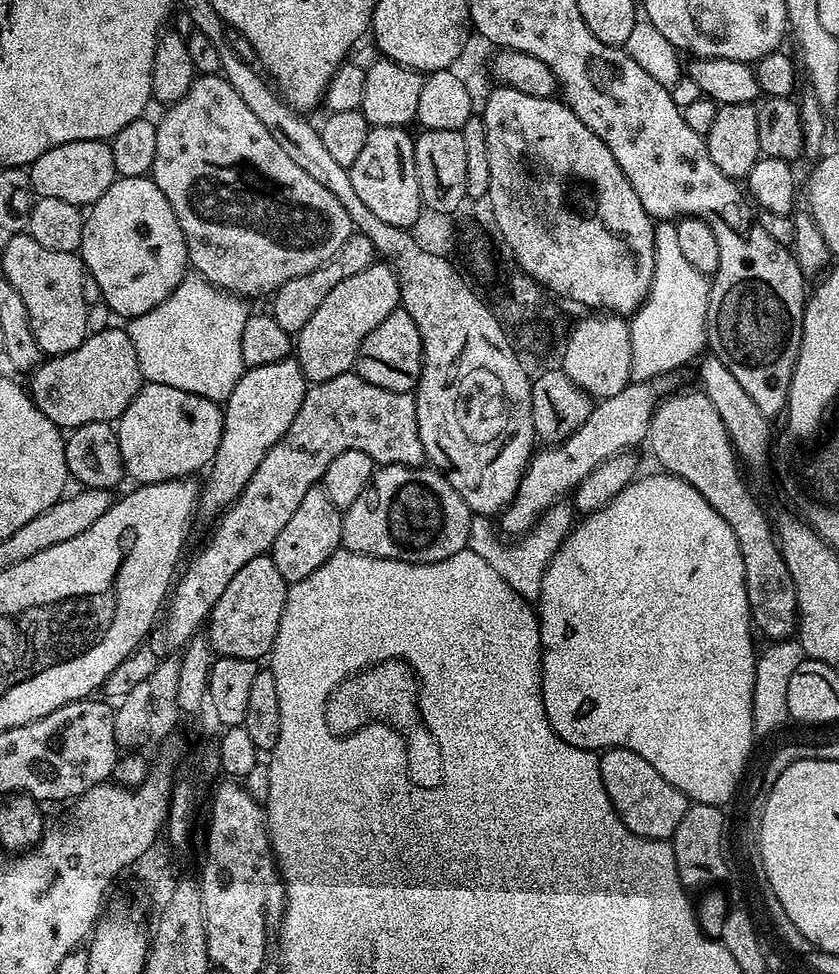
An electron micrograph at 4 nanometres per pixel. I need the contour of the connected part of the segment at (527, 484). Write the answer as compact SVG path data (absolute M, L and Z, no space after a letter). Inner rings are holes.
M629 382L622 390L618 390L618 394L614 394L614 398L599 401L593 407L590 418L586 418L586 422L582 422L582 426L578 426L578 430L574 430L574 434L570 434L570 438L566 438L560 444L544 446L533 451L532 458L528 461L528 468L524 471L524 477L514 494L514 498L498 517L499 531L508 538L518 538L524 535L534 527L538 518L549 506L563 501L567 497L564 495L567 492L569 495L575 490L599 464L606 462L619 452L635 449L635 444L643 445L648 435L648 423L656 409L658 397L661 395L658 385L659 383L656 382Z

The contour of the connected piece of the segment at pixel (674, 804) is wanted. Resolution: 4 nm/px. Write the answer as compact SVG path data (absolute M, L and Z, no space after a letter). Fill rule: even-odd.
M609 748L599 753L602 786L606 786L606 794L622 822L634 834L642 838L671 841L674 830L678 830L678 822L686 814L690 806L688 797L684 796L646 758L634 754L634 750L625 748Z

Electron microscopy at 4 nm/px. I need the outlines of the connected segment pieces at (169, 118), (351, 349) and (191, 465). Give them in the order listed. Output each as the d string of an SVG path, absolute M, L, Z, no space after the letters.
M197 75L190 90L186 90L186 94L182 94L182 98L178 98L178 102L167 105L163 112L164 117L159 117L156 126L158 146L154 153L154 166L150 178L158 186L158 190L162 190L162 194L166 194L166 202L170 202L170 210L174 210L174 214L178 218L178 226L182 226L184 240L188 243L189 265L194 269L195 275L206 278L215 288L220 288L224 292L230 292L241 298L271 297L283 284L290 282L290 278L298 278L302 274L310 274L310 270L318 270L318 266L322 266L331 256L338 254L342 242L346 242L346 238L350 238L354 234L352 219L350 214L346 214L342 202L338 202L338 198L334 198L334 194L330 194L330 190L326 190L326 186L314 182L314 178L310 178L310 174L306 174L306 170L301 170L283 152L282 146L278 146L278 142L270 134L270 130L266 130L266 126L262 126L262 121L247 108L246 102L242 102L242 98L238 98L234 86L230 86L230 82L226 82L223 75Z
M374 262L366 270L334 286L294 340L294 356L305 379L312 384L321 384L351 371L366 335L383 318L397 311L399 301L400 283L395 269L386 262Z
M144 382L114 427L127 479L137 485L157 484L195 477L211 465L222 442L224 410L210 398Z

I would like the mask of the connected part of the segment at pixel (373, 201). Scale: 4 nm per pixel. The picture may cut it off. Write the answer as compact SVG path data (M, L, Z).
M369 127L366 146L362 146L362 154L358 154L348 173L350 182L354 182L358 198L366 202L366 207L376 217L382 218L382 222L390 222L390 226L411 230L425 207L418 186L418 170L414 158L416 142L413 133L408 131L407 127Z

